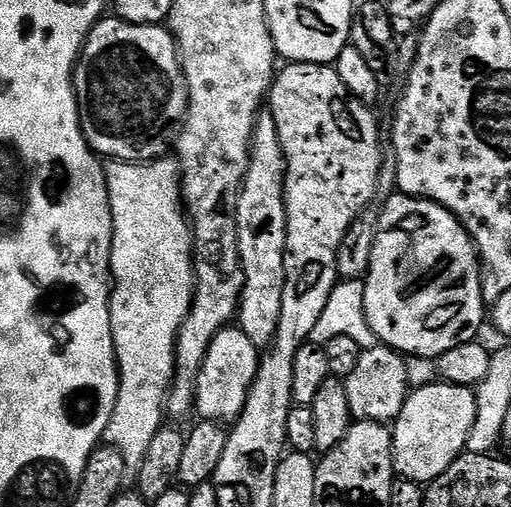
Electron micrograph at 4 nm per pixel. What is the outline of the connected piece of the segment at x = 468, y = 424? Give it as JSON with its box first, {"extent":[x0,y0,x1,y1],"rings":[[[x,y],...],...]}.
{"extent":[391,383,476,483],"rings":[[[432,383],[411,389],[405,407],[401,407],[401,415],[393,422],[391,457],[395,460],[396,474],[404,481],[430,483],[439,480],[439,476],[468,448],[473,437],[476,411],[475,389],[466,385]]]}

